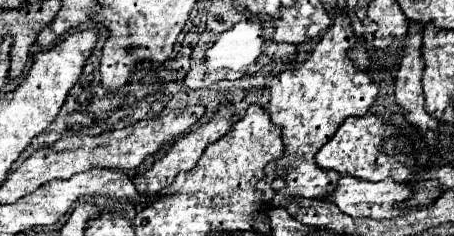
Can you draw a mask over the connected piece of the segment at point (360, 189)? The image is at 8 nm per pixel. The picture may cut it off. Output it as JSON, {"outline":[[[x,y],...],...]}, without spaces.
{"outline":[[[342,176],[338,186],[324,198],[334,202],[340,212],[352,218],[394,218],[396,214],[408,212],[406,208],[398,208],[412,190],[404,184],[384,180],[384,182],[360,182],[360,178]]]}

